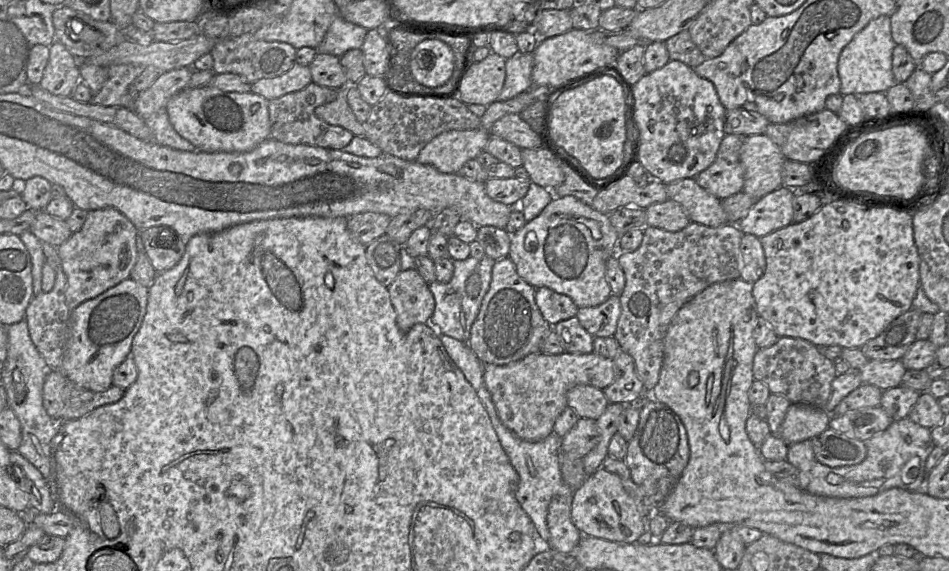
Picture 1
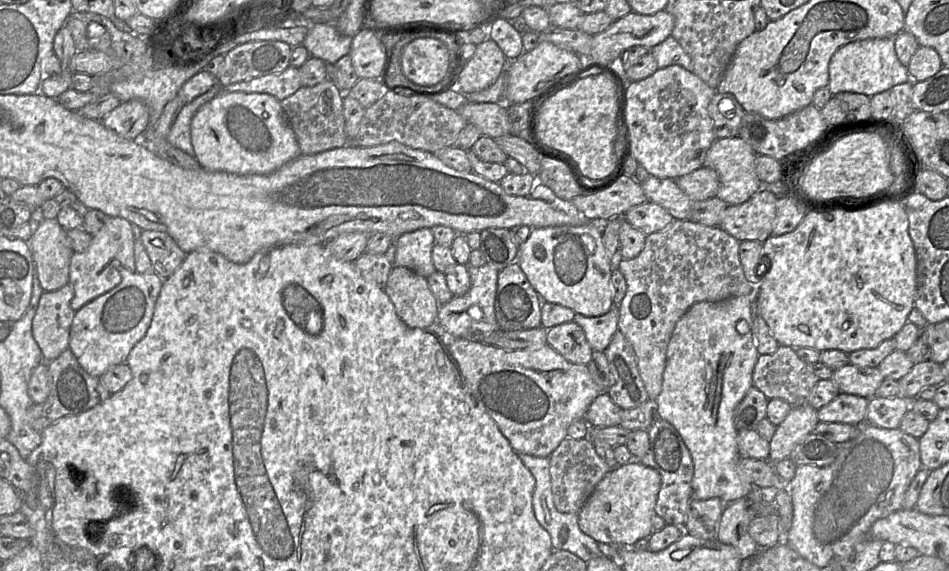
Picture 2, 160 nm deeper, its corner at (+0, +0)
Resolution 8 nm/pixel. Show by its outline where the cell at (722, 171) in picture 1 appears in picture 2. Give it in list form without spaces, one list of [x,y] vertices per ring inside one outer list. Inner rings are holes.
[[[704,166],[673,180],[692,201],[716,197],[720,184],[717,172]]]

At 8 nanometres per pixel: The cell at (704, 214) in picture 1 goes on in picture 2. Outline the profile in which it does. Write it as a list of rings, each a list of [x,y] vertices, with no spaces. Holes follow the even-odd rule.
[[[650,175],[646,181],[639,184],[648,201],[662,206],[674,219],[690,220],[691,205],[694,201],[679,188],[675,180]]]

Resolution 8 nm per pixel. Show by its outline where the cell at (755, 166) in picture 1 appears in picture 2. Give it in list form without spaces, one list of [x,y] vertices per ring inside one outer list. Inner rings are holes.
[[[739,136],[715,139],[707,151],[704,167],[714,169],[719,177],[719,189],[716,197],[728,205],[738,205],[754,195],[761,185],[755,168],[756,152]]]

